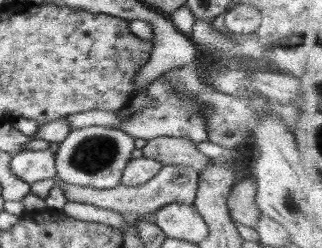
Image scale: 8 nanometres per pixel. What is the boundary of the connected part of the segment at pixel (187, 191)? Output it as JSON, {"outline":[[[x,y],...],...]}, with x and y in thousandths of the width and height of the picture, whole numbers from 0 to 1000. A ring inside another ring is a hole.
{"outline":[[[506,665],[478,718],[469,718],[469,726],[438,750],[385,750],[382,742],[370,742],[345,762],[289,762],[276,750],[252,754],[211,742],[189,730],[180,714],[171,714],[165,726],[168,746],[183,750],[196,766],[202,798],[214,815],[283,823],[295,839],[363,855],[363,863],[404,879],[413,867],[444,863],[475,871],[500,831],[537,823],[537,815],[562,815],[562,823],[581,823],[581,831],[602,831],[606,798],[612,798],[615,710],[618,702],[599,677],[587,677],[587,669]]]}

